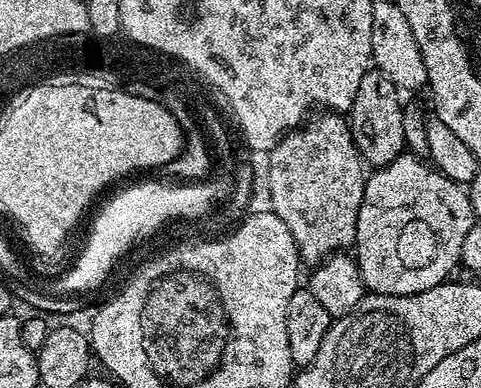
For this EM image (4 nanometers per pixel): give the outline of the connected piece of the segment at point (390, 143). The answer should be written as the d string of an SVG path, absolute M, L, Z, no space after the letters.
M370 70L362 74L362 82L358 85L358 94L354 94L354 102L350 109L350 127L352 140L360 151L360 158L365 165L373 169L385 168L394 158L405 155L404 135L402 134L402 114L404 104L400 100L401 93L386 74Z

